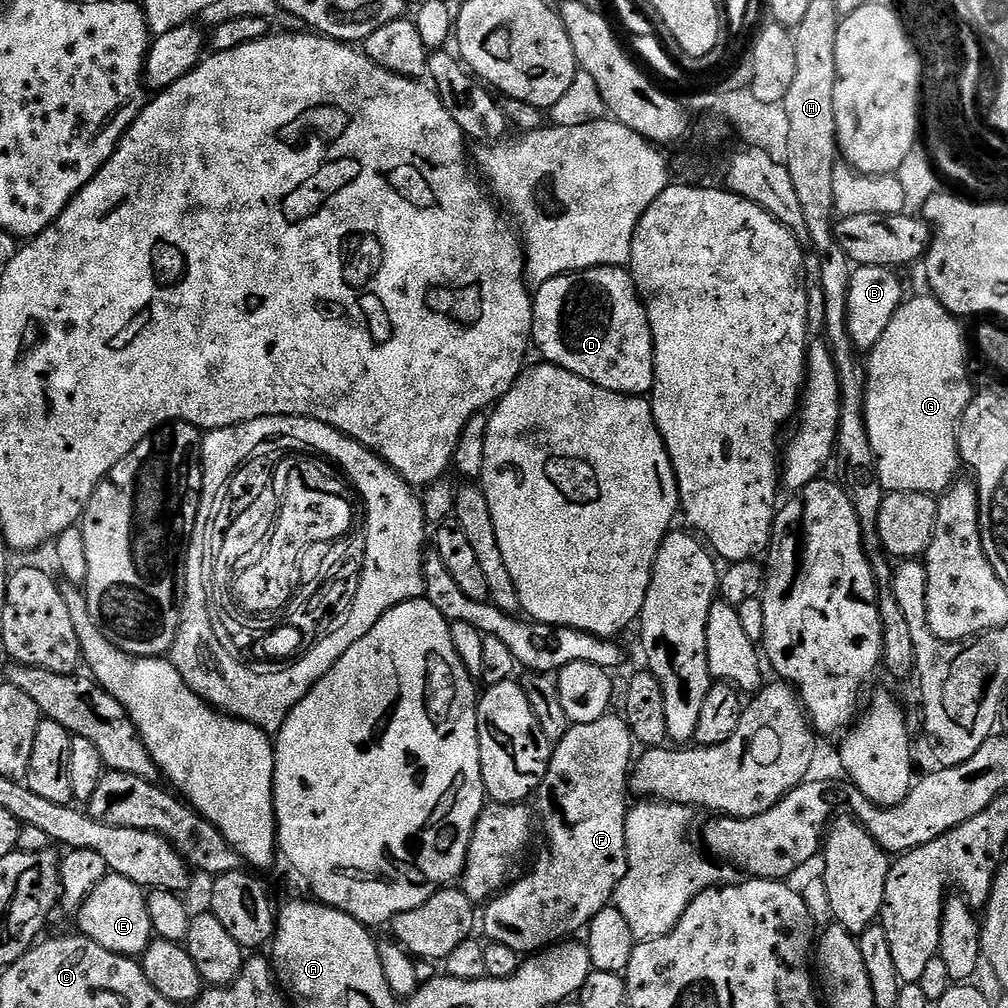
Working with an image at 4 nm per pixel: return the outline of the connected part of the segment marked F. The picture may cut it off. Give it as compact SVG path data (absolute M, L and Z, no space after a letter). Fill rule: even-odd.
M609 714L598 718L594 722L586 722L585 724L572 724L568 733L558 741L555 741L552 749L552 757L550 758L550 766L544 775L544 782L540 785L535 793L534 803L535 811L538 813L538 824L544 827L544 836L548 839L548 852L544 852L536 860L532 872L528 872L524 877L513 879L499 894L487 901L486 907L482 912L482 932L488 935L487 939L494 944L502 946L510 946L510 950L521 954L535 954L543 949L552 947L567 941L576 931L587 929L588 924L594 918L594 914L598 914L603 908L609 907L613 903L614 897L617 895L622 878L628 872L628 847L626 846L626 818L630 809L630 769L634 764L634 752L632 756L632 748L634 749L634 741L632 732L628 728L628 721L620 714Z

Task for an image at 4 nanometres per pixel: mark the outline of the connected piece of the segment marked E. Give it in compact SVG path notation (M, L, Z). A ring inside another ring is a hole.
M115 874L105 876L102 882L94 886L94 890L90 890L88 897L81 902L74 919L80 927L77 928L79 935L98 942L98 946L106 946L106 950L119 956L143 957L154 939L145 889L130 882L130 878Z

